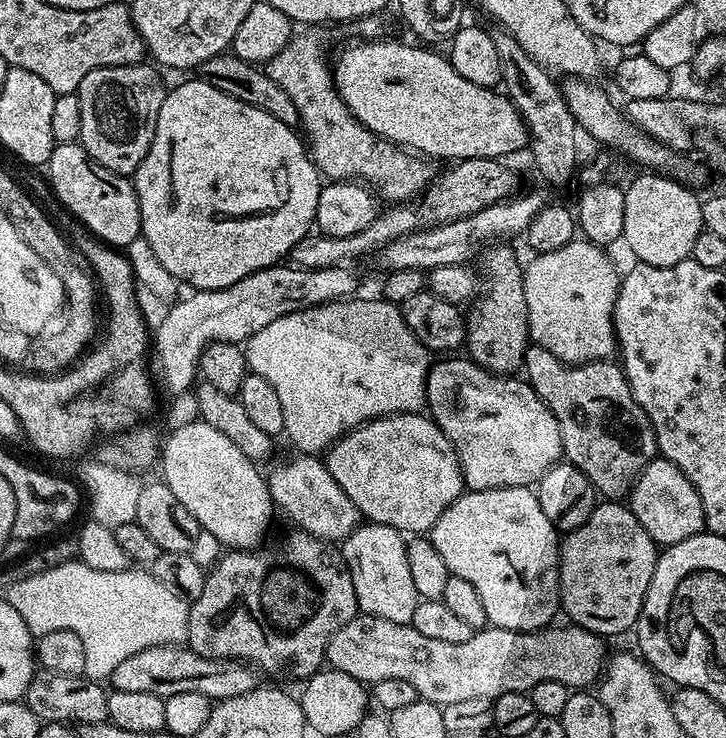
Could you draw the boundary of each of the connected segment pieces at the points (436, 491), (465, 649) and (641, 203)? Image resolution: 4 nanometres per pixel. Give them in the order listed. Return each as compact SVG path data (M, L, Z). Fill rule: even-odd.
M393 412L390 416L380 416L376 420L370 420L358 425L355 430L348 432L332 443L331 448L327 449L326 455L323 457L323 462L330 470L334 482L338 482L338 486L342 486L342 490L346 490L347 496L350 497L350 502L354 502L354 506L358 506L360 515L365 521L390 526L405 534L431 533L434 522L438 522L438 518L442 518L444 511L458 499L461 492L465 491L464 475L460 469L458 454L454 450L454 446L446 438L446 434L442 434L442 430L432 420L431 416L420 412Z
M358 614L346 626L342 626L330 638L326 660L335 671L350 674L350 678L371 686L382 682L382 678L402 678L412 683L417 697L441 706L450 702L463 702L470 698L497 700L502 694L511 692L531 693L538 682L557 680L570 690L584 690L601 679L609 659L610 651L605 637L587 632L585 628L549 626L539 632L511 632L505 628L485 627L473 631L466 642L437 642L418 634L411 624L386 622L386 618L374 618Z
M640 174L632 185L624 188L626 198L626 222L624 223L623 243L628 243L635 259L650 266L674 266L678 262L689 259L694 250L694 242L698 242L698 234L705 231L702 218L702 200L693 189L687 188L679 180L667 174Z

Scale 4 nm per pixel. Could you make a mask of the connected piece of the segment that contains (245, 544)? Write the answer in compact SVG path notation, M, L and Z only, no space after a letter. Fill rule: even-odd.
M198 419L192 425L182 426L167 433L162 444L162 466L164 464L163 483L174 490L174 498L194 514L194 518L200 523L201 529L208 532L223 547L228 550L251 550L265 543L264 535L272 524L272 512L274 505L272 495L268 489L265 473L259 472L257 461L246 458L226 434L214 430L205 420Z

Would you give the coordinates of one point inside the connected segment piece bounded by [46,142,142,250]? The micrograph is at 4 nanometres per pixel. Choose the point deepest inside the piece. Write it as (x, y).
(106, 203)

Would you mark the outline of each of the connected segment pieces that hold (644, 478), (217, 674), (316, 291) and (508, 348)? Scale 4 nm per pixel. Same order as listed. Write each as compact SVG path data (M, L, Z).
M651 460L640 471L640 477L626 497L626 504L634 518L638 518L642 530L650 534L657 546L686 542L686 538L694 538L699 532L705 531L702 498L698 498L698 490L694 490L690 478L686 478L686 474L682 474L682 470L678 470L678 466L669 460Z
M163 644L138 650L138 654L130 654L130 658L125 658L118 666L114 666L110 684L115 690L158 694L162 697L186 694L186 690L191 690L194 694L206 694L209 700L215 702L254 690L258 686L256 679L256 669L242 660L202 658L202 654L192 651L187 646Z
M281 262L234 282L234 286L189 291L185 300L177 299L171 305L173 308L161 318L157 328L155 325L150 340L150 375L153 381L161 389L164 387L172 398L189 391L197 383L200 355L208 344L226 342L243 345L277 318L286 318L286 314L319 304L329 304L331 300L351 297L355 293L352 291L356 288L356 276L348 268L351 267L297 268Z
M497 242L483 253L488 289L471 301L466 312L464 338L467 355L480 368L497 374L516 374L524 367L524 356L530 347L528 311L524 293L524 268L516 252L504 242Z

